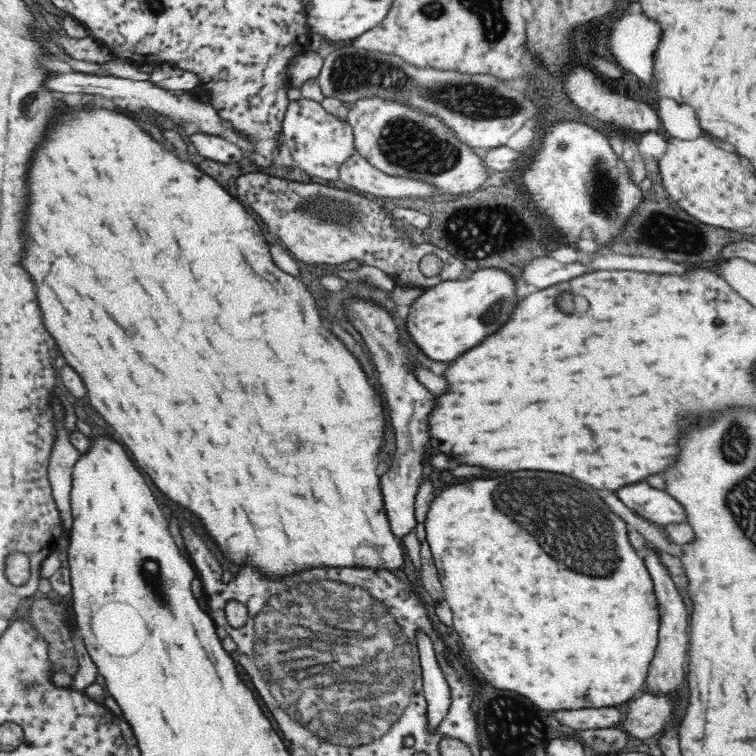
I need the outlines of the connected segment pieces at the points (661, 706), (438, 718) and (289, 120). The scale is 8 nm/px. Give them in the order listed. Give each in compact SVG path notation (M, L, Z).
M642 694L622 705L624 720L617 728L634 738L650 738L666 728L674 714L674 706L674 697Z
M420 628L415 630L415 637L420 653L424 697L427 703L426 730L429 734L436 734L436 730L440 728L448 714L452 702L451 689L440 670L431 638Z
M302 97L291 101L282 122L283 144L288 147L295 165L311 176L329 181L339 178L339 166L351 154L356 153L353 145L352 127L324 110L321 103Z

